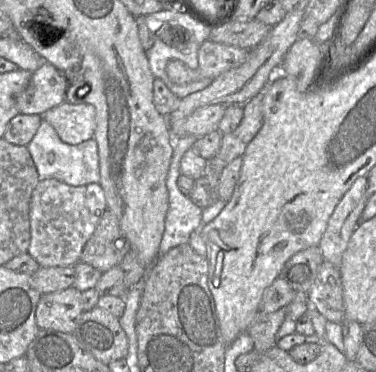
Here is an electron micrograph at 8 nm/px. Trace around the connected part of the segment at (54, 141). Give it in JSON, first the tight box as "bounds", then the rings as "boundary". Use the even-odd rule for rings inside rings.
{"bounds":[27,119,100,186],"boundary":[[[42,119],[27,148],[40,180],[53,178],[70,186],[86,186],[100,182],[98,146],[94,138],[78,145],[68,145],[62,142],[54,128]]]}

